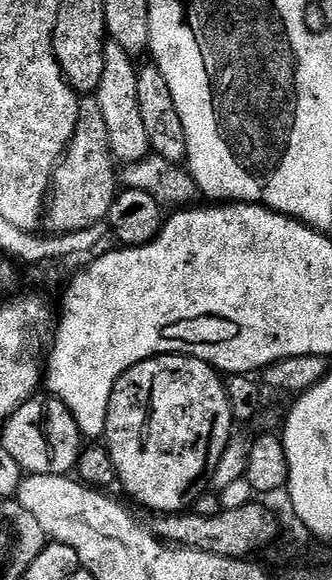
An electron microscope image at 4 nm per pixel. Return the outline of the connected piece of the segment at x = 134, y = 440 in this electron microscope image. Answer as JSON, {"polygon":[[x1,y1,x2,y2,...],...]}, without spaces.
{"polygon":[[154,356,151,360,140,362,136,366,129,368,118,381,114,383,112,398,108,402,106,411,106,434,104,437,104,447,109,452,112,466,115,467,117,483,122,484,122,488,139,504,142,508,147,508,153,514,169,514,171,512,184,512,191,507,192,493,194,487,207,475,208,469,216,465,224,454,226,447,230,443,232,431,230,427,235,427,236,421,232,410,228,406,226,398,226,386,223,377,215,369,202,360,194,360,191,356]]}

